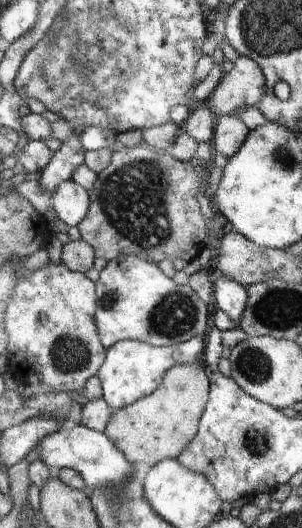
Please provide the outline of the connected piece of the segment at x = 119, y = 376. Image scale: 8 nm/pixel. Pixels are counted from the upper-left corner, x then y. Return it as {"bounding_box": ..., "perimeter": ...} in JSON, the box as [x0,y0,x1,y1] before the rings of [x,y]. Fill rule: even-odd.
{"bounding_box":[97,338,205,410],"perimeter":[[[192,338],[182,344],[168,347],[154,347],[149,343],[125,339],[110,346],[105,364],[97,376],[102,384],[102,397],[111,410],[122,409],[140,398],[149,396],[162,385],[165,374],[175,365],[195,364],[199,352],[204,351],[205,339]]]}

